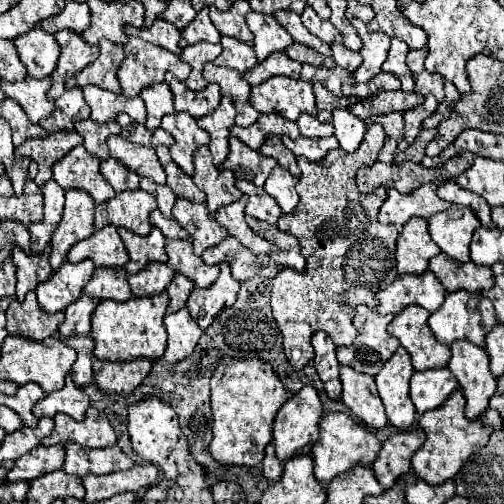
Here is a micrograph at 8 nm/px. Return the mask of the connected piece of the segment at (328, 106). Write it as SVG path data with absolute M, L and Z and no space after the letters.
M314 83L314 95L316 95L318 121L332 121L332 109L340 105L340 97L334 97L324 85L318 83Z

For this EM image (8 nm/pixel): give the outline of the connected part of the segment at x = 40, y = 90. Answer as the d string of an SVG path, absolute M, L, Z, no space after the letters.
M28 75L22 81L2 81L2 91L22 105L32 123L38 123L54 111L54 101L48 99L50 85L52 77L34 79Z

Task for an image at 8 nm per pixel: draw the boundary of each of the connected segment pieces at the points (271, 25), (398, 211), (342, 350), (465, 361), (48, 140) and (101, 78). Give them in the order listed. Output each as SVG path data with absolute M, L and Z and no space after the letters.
M250 11L246 15L246 23L254 33L254 51L258 61L264 61L270 53L284 51L292 43L290 33L286 33L286 29L276 23L274 15Z
M426 183L418 187L414 193L398 193L396 189L388 191L388 199L380 207L378 219L380 223L392 223L402 227L410 217L424 217L448 209L452 203L442 201L436 195L438 183Z
M360 305L354 317L358 337L352 345L338 347L338 361L342 365L350 365L360 373L376 375L400 347L400 341L386 331L390 321L392 315L380 315L378 311Z
M466 339L450 345L452 359L448 369L458 379L466 397L466 417L476 419L488 407L492 393L496 391L496 377L490 373L490 357L484 347L478 347Z
M76 131L50 133L48 137L38 137L22 143L20 147L16 147L16 155L18 157L28 155L38 163L38 175L34 181L38 185L44 185L52 177L52 165L80 143L82 135L78 135Z
M102 39L98 45L100 45L100 57L92 65L70 77L70 81L66 81L66 87L84 87L92 83L106 91L120 93L116 71L120 69L120 63L124 59L124 45L106 39Z

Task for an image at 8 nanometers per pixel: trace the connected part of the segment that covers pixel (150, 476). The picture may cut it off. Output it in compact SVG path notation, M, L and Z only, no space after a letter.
M136 465L134 469L128 471L116 471L116 473L108 473L108 475L88 475L82 479L84 487L86 487L86 501L88 503L96 503L102 499L110 499L118 493L124 491L144 491L152 485L156 485L158 479L158 469L154 465Z

